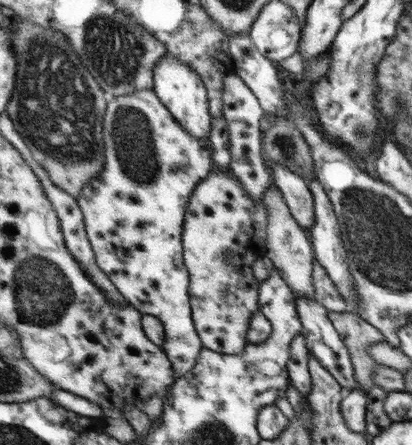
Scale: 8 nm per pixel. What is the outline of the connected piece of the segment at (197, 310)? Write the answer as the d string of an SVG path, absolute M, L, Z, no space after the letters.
M214 168L210 174L198 183L190 198L184 215L181 244L183 262L189 273L189 296L191 316L196 322L201 343L206 349L212 349L227 355L236 355L248 347L249 328L252 317L260 308L261 282L255 278L253 265L265 257L268 239L268 205L262 203L262 197L254 199L246 191L241 180L232 171Z

